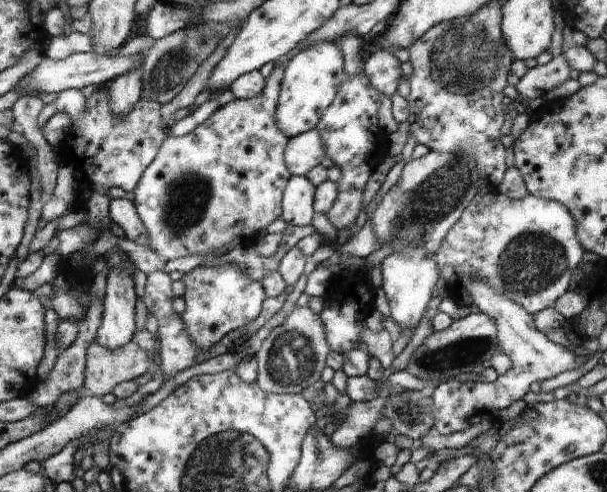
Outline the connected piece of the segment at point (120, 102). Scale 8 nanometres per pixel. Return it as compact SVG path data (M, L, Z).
M142 64L134 70L130 70L128 74L114 78L107 85L115 114L126 116L128 110L140 100L142 92L141 66Z

